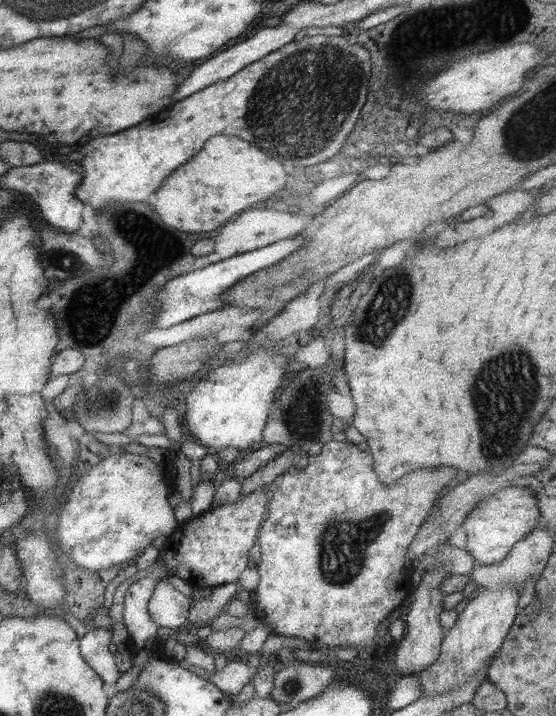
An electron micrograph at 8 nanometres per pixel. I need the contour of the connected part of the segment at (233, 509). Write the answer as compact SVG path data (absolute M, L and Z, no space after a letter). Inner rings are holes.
M266 488L254 489L250 495L241 495L238 500L226 505L216 505L204 513L200 513L182 526L177 526L166 539L166 545L162 547L159 558L165 568L169 570L169 576L177 576L184 580L190 587L198 589L214 588L229 583L238 583L238 580L247 568L250 550L257 544L258 531L267 514L268 498Z

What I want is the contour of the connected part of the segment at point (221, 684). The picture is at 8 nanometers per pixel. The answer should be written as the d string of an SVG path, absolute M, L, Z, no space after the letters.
M240 658L228 659L226 665L221 670L216 670L208 681L226 694L235 695L242 691L245 684L250 682L255 670L242 662Z

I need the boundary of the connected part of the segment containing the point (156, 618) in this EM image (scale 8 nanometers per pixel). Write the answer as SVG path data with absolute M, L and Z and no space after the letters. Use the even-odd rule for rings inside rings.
M162 579L150 598L148 613L158 627L179 630L186 626L187 616L193 603L194 599L184 597L184 594L177 592L165 582L165 579Z

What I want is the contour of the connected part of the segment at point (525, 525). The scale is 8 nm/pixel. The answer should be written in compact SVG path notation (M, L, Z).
M524 486L502 488L474 506L462 524L466 534L467 554L477 565L496 565L502 563L507 557L514 543L528 537L540 524L536 492Z

